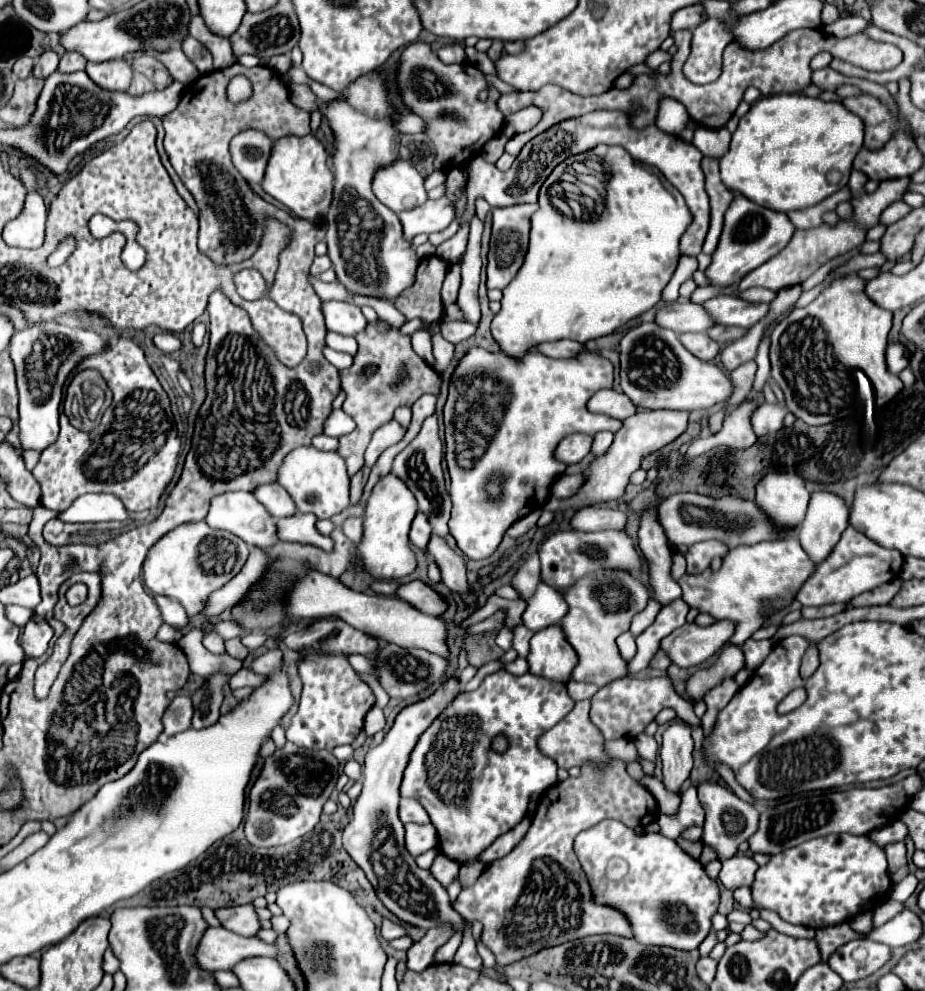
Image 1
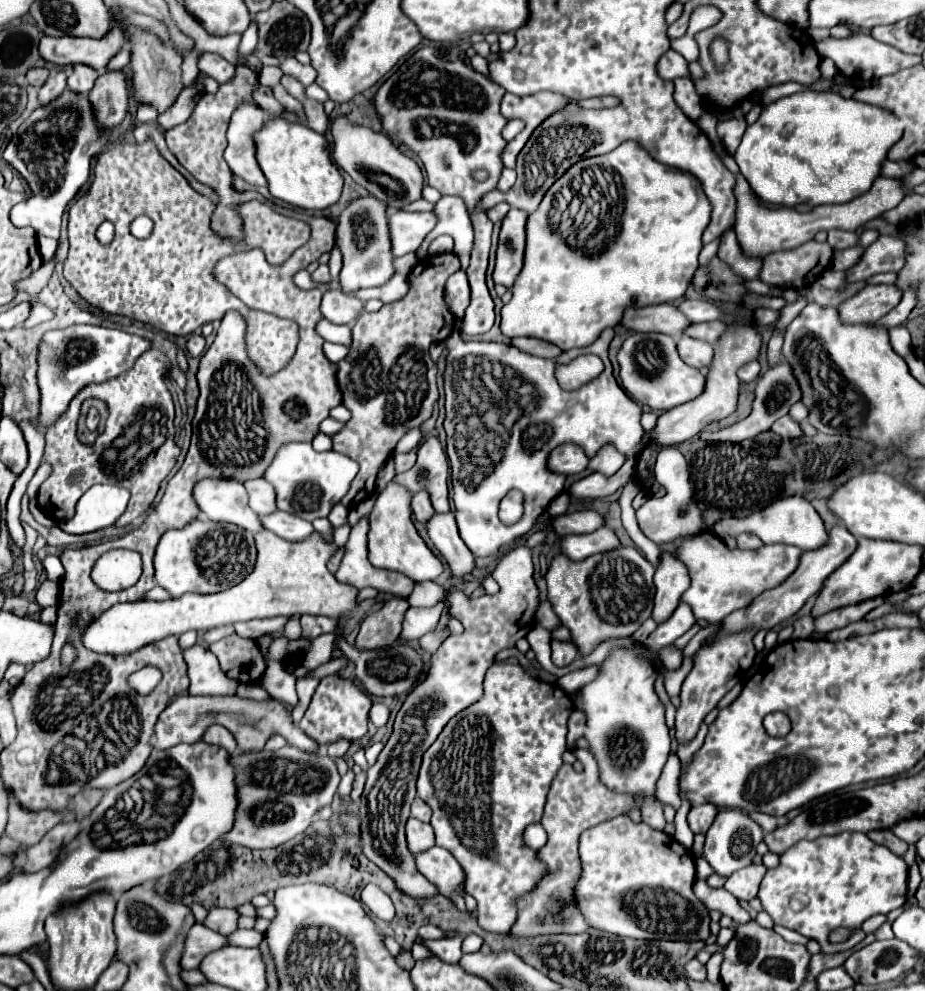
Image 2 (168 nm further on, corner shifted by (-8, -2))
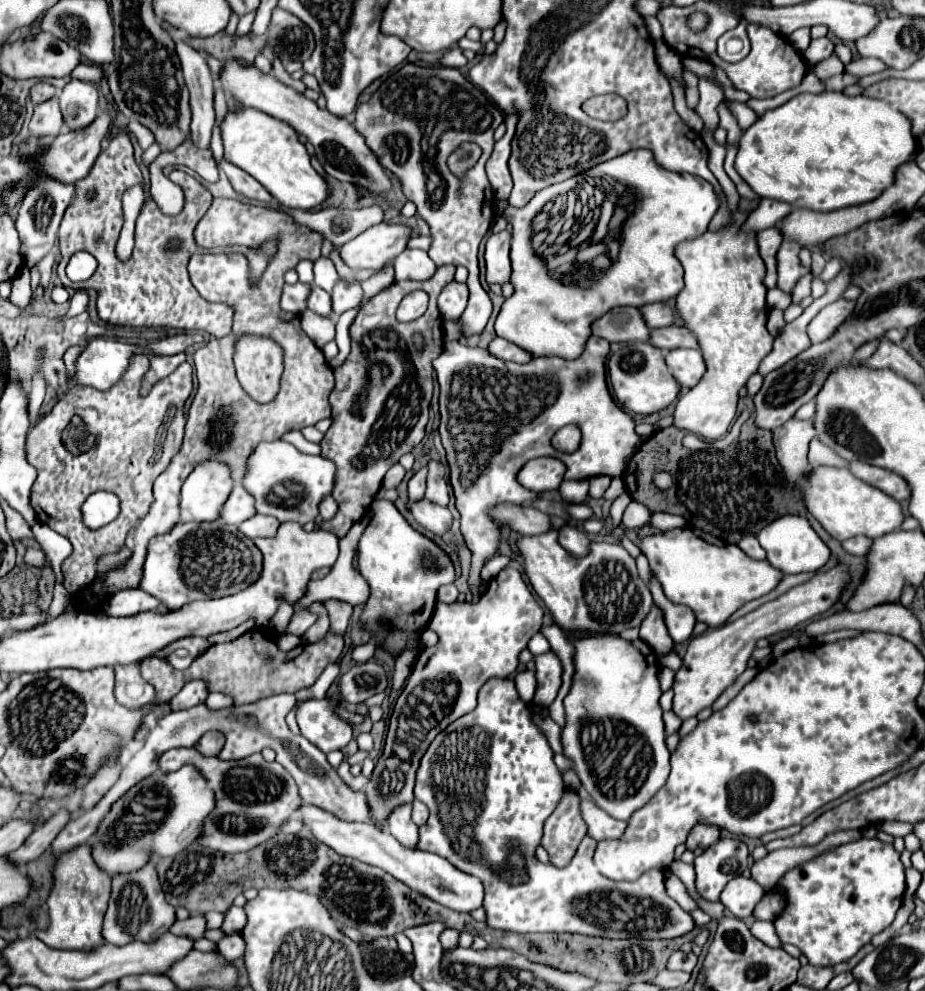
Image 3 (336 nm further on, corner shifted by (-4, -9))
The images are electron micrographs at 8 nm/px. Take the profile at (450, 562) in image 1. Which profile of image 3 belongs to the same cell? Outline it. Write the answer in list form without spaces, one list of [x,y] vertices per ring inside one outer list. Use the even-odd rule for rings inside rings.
[[[420,499],[420,501],[410,501],[408,509],[416,517],[416,521],[434,535],[444,535],[450,529],[452,513],[448,511],[448,507],[430,503],[428,499]]]

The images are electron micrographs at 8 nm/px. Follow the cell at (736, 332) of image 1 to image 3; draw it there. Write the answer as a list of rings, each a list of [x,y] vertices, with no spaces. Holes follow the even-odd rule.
[[[682,325],[652,329],[650,331],[650,343],[658,349],[664,349],[664,351],[678,349],[678,347],[692,347],[692,349],[698,347],[694,335],[690,335],[690,331],[686,331],[686,327],[682,327]]]

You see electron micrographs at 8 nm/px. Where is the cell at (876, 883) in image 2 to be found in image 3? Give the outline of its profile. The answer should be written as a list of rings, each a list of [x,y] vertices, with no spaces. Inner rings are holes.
[[[866,839],[840,845],[800,867],[788,871],[778,889],[786,895],[786,907],[778,921],[774,921],[776,933],[782,943],[796,945],[810,961],[810,965],[828,967],[854,957],[866,943],[872,941],[874,935],[888,929],[896,917],[896,911],[902,905],[902,895],[906,889],[904,881],[904,865],[900,861],[900,853],[890,845],[878,839]]]

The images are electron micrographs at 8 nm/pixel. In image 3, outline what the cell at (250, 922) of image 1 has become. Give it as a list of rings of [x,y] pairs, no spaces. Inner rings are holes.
[[[188,917],[188,919],[184,919],[184,921],[176,921],[176,923],[170,927],[170,933],[172,933],[172,935],[188,937],[188,939],[192,939],[192,941],[200,939],[204,931],[206,931],[206,919],[204,919],[204,917]]]

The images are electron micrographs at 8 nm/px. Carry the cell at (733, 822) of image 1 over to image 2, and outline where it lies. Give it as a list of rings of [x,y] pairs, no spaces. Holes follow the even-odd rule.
[[[724,808],[718,810],[710,830],[706,832],[706,844],[704,844],[704,858],[710,862],[716,874],[730,876],[732,872],[748,866],[752,858],[756,856],[756,846],[762,842],[764,832],[762,828],[742,810],[734,808]]]

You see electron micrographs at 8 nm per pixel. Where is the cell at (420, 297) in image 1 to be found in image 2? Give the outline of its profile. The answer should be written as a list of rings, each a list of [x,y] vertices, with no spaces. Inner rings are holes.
[[[452,252],[422,258],[410,272],[408,294],[398,302],[382,306],[378,312],[372,312],[372,314],[364,312],[352,328],[350,354],[346,356],[346,360],[342,360],[342,364],[338,364],[338,384],[344,396],[342,404],[352,412],[352,418],[346,422],[346,428],[342,432],[332,436],[334,450],[350,456],[352,460],[360,464],[360,472],[356,474],[352,488],[346,494],[346,500],[342,500],[342,504],[346,504],[348,508],[354,508],[358,502],[372,496],[378,468],[386,462],[386,458],[390,456],[398,440],[404,436],[408,428],[420,426],[432,414],[432,408],[438,400],[438,386],[436,386],[438,368],[430,360],[428,348],[432,342],[444,342],[454,330],[456,318],[444,302],[444,284],[448,276],[458,270],[460,270],[460,260]]]

